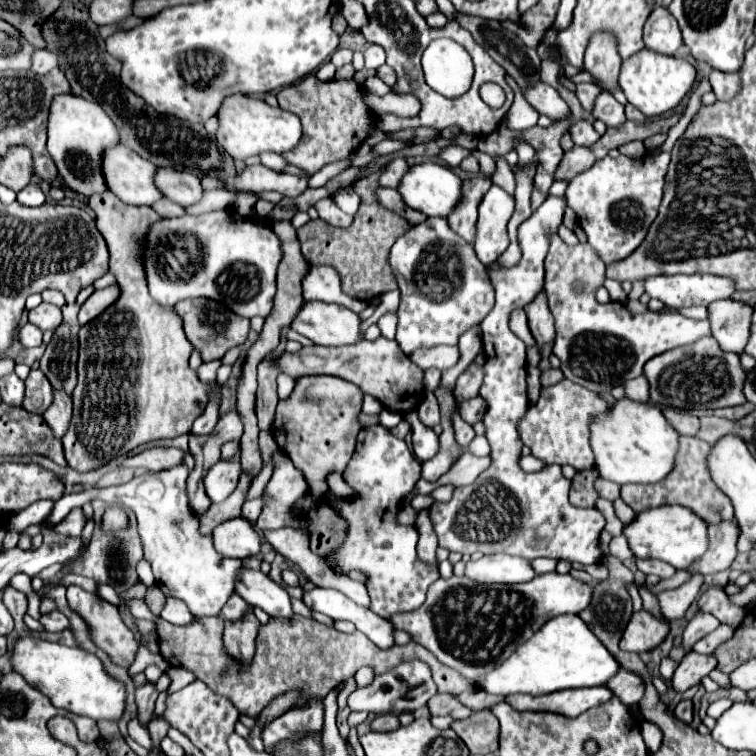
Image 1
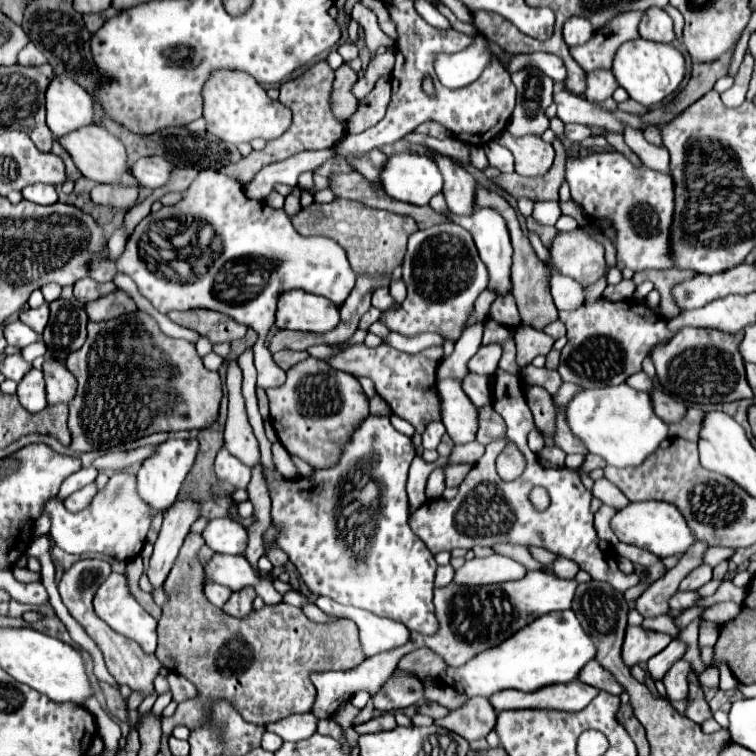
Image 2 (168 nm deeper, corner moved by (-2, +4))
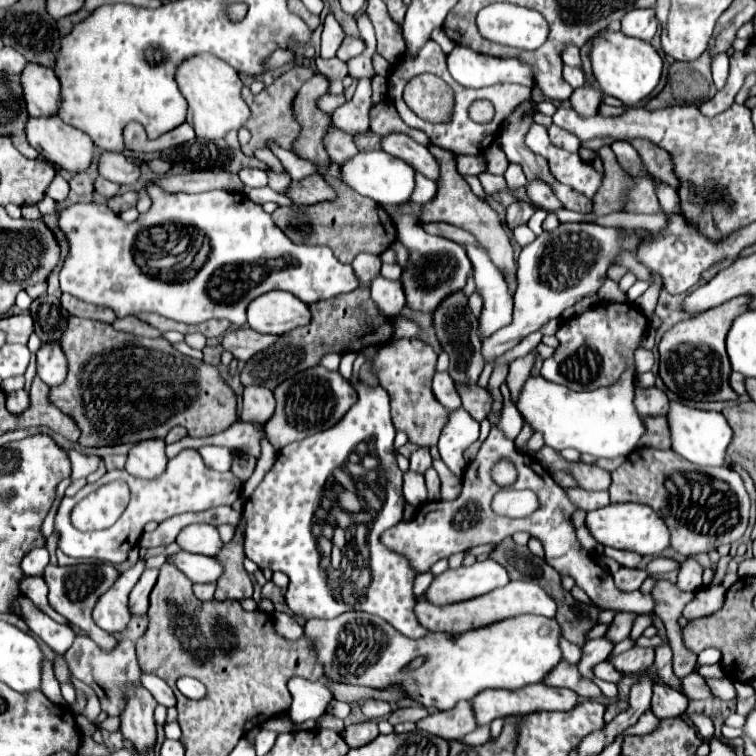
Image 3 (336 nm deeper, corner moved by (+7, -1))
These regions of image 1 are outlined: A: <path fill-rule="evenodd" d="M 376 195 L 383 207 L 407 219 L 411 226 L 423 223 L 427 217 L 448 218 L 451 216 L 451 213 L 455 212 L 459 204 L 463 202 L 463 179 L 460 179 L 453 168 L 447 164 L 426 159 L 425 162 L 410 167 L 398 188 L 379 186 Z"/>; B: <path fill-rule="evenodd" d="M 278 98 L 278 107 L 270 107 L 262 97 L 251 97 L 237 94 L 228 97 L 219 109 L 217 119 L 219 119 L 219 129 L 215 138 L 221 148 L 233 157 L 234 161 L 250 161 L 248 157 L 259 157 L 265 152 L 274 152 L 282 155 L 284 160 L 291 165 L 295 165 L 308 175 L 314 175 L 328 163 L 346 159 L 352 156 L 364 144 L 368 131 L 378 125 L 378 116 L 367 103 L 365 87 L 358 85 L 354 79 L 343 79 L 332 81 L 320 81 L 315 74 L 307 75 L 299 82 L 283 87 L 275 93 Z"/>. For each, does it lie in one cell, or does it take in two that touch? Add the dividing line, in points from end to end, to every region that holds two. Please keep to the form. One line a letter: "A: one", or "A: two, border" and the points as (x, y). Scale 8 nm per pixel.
A: two, border (397, 188), (407, 204), (416, 210), (420, 210), (427, 216)
B: two, border (279, 105), (282, 109), (293, 112), (299, 118), (302, 127), (299, 142), (281, 154)

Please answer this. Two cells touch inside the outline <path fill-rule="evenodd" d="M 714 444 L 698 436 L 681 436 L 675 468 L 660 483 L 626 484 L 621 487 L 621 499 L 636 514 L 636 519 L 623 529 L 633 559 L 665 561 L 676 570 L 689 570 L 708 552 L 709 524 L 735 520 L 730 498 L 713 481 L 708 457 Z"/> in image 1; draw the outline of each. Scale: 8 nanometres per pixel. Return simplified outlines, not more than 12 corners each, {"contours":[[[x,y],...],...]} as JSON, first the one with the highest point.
{"contours":[[[681,436],[675,468],[651,485],[623,485],[635,513],[680,505],[705,524],[735,520],[713,481],[714,444]],[[680,505],[636,514],[623,529],[633,559],[689,570],[709,524]]]}

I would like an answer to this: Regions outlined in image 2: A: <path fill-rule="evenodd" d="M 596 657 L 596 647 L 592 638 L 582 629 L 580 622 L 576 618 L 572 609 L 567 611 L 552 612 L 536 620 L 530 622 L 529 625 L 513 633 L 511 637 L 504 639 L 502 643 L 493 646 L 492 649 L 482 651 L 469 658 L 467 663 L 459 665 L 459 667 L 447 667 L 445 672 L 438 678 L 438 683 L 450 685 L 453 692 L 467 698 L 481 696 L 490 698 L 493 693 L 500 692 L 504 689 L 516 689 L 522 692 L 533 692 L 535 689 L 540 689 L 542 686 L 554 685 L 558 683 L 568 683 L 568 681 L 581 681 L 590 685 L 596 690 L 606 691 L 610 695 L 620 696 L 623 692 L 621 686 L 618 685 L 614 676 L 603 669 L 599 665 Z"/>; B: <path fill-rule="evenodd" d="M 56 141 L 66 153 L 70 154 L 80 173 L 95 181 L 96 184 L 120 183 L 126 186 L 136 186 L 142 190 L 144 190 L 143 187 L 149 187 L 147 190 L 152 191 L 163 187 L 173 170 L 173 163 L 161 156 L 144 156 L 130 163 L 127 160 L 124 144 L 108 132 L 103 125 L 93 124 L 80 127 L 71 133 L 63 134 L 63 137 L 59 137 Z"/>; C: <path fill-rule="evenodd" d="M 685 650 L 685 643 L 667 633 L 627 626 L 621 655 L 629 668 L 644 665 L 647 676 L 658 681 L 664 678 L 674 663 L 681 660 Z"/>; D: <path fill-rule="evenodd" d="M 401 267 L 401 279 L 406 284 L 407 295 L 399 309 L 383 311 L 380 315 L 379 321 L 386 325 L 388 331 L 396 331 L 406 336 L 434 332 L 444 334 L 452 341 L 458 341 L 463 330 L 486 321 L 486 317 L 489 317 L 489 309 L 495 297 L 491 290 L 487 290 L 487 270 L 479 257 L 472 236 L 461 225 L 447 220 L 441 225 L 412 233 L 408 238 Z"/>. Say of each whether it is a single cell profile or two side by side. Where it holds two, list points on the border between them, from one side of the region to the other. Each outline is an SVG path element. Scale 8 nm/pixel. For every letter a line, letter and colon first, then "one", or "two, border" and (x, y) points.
A: two, border (594, 658), (577, 673), (577, 679)
B: two, border (130, 163), (130, 175), (140, 187)
C: two, border (672, 637), (664, 648), (643, 664)
D: two, border (486, 290), (474, 301), (472, 312), (468, 316), (463, 329)

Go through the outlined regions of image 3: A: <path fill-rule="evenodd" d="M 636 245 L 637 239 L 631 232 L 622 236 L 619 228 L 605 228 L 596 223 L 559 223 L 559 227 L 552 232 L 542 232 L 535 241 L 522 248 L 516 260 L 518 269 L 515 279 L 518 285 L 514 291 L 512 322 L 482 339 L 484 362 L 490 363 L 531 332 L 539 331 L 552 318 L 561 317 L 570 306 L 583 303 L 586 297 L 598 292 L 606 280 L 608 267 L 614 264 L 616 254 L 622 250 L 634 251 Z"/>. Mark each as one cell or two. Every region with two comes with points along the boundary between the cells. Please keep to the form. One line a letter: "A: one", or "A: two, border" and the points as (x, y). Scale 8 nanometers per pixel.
A: one

